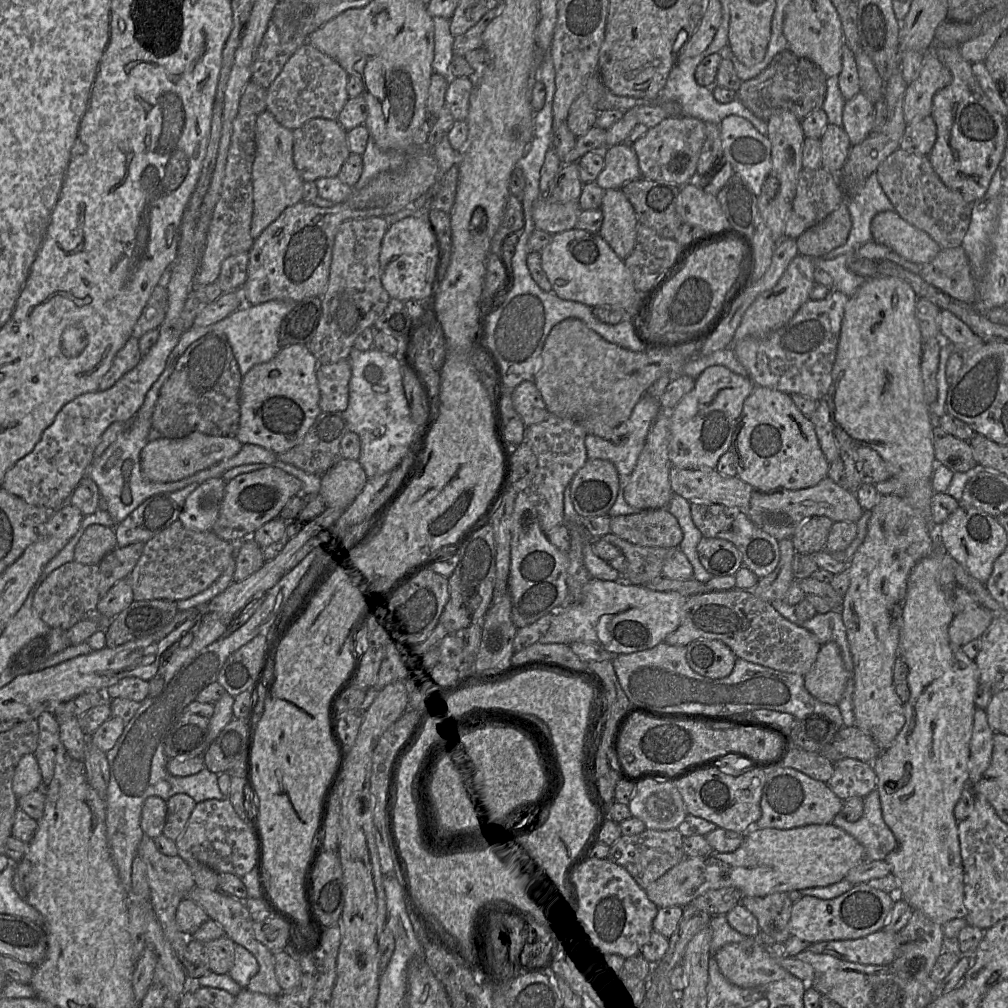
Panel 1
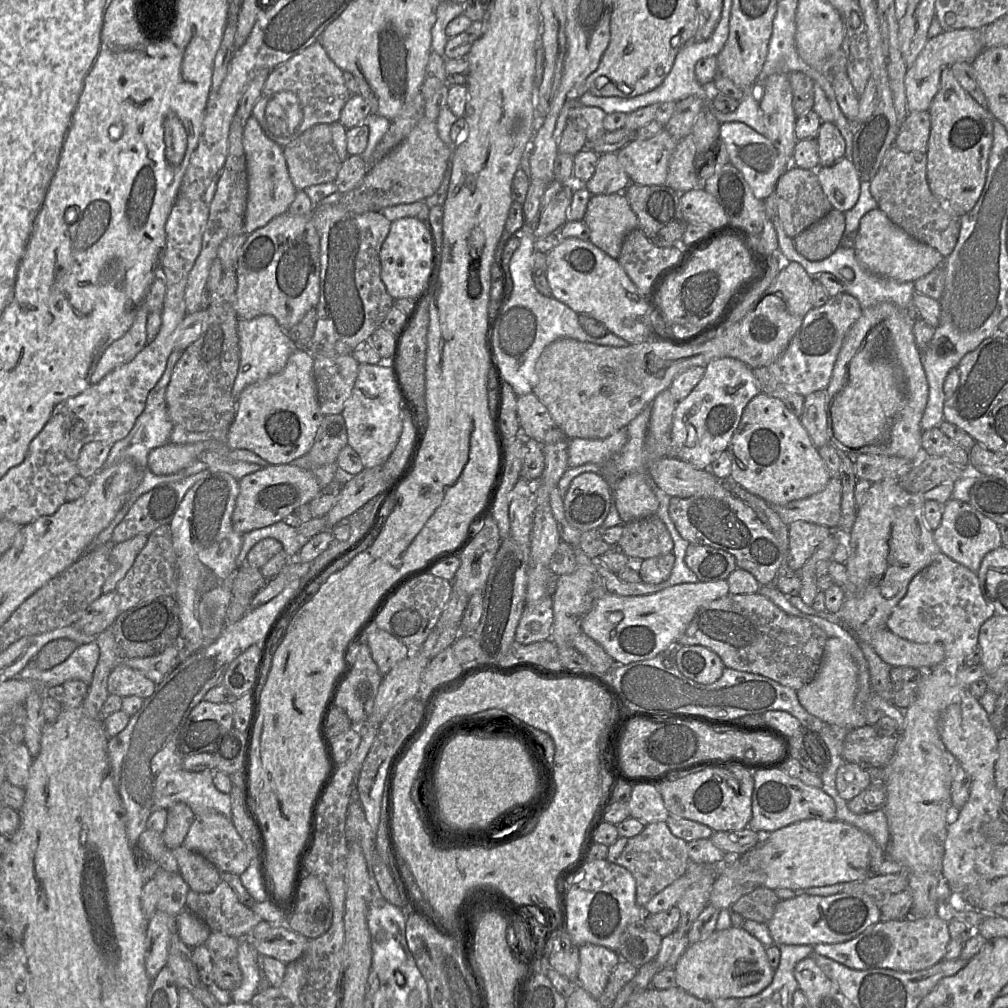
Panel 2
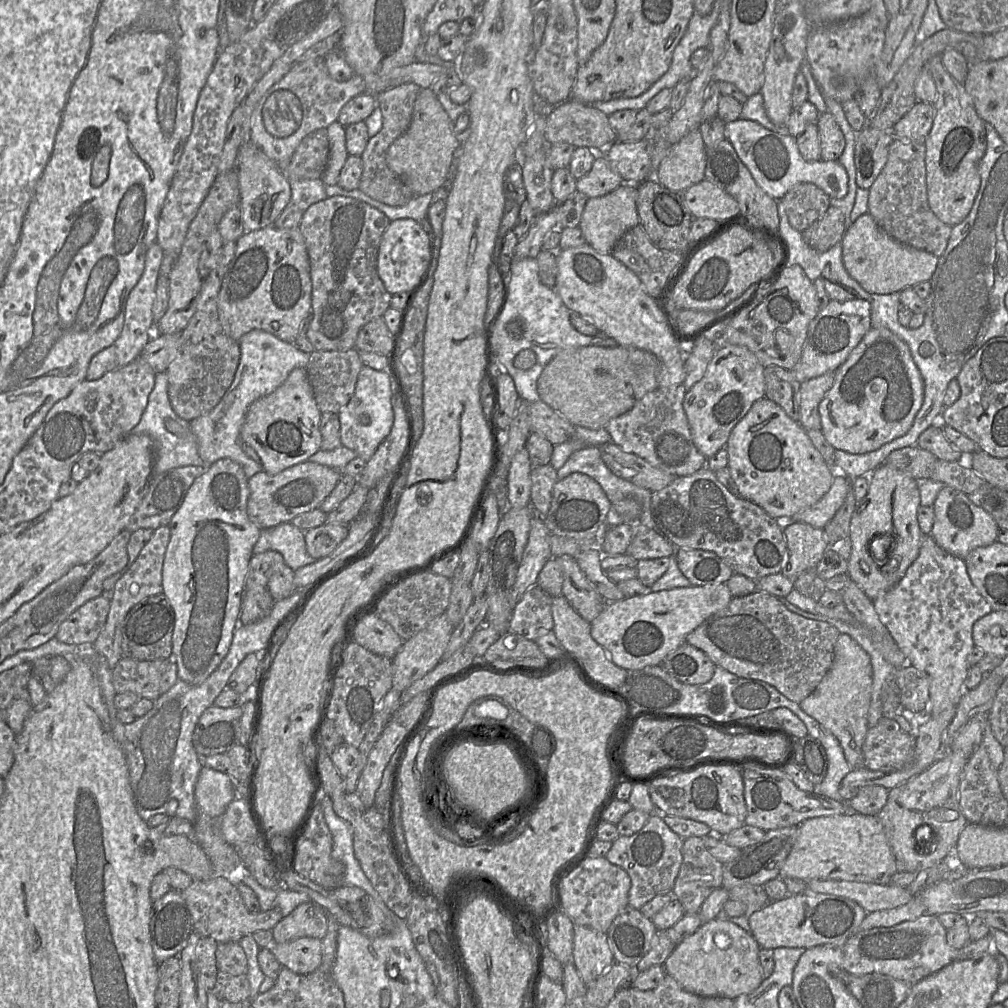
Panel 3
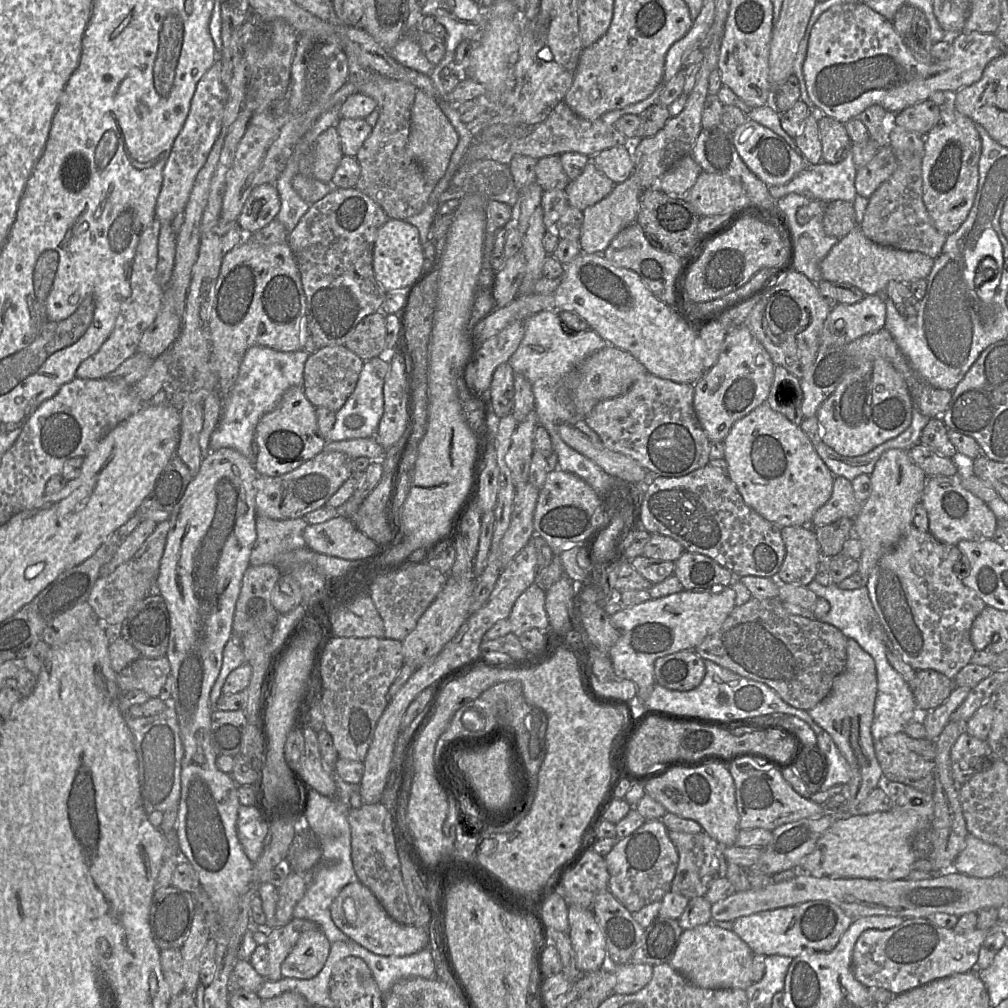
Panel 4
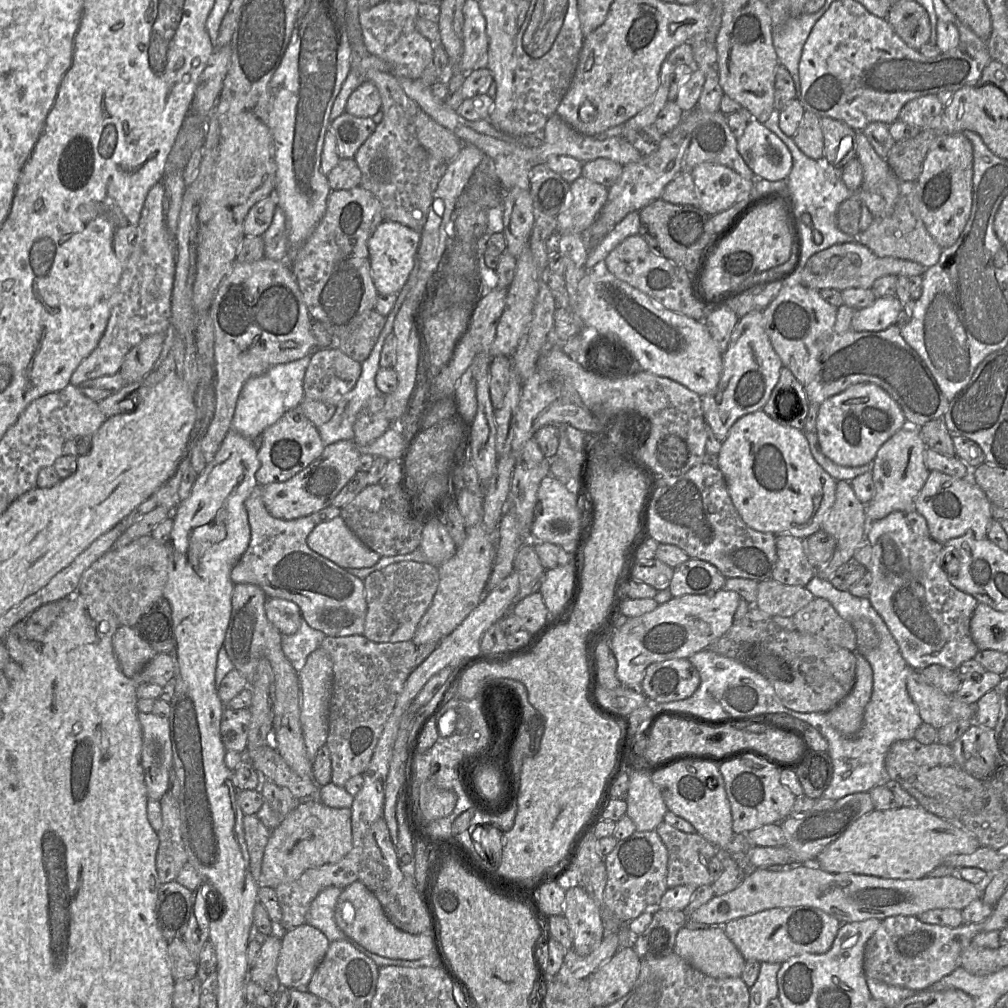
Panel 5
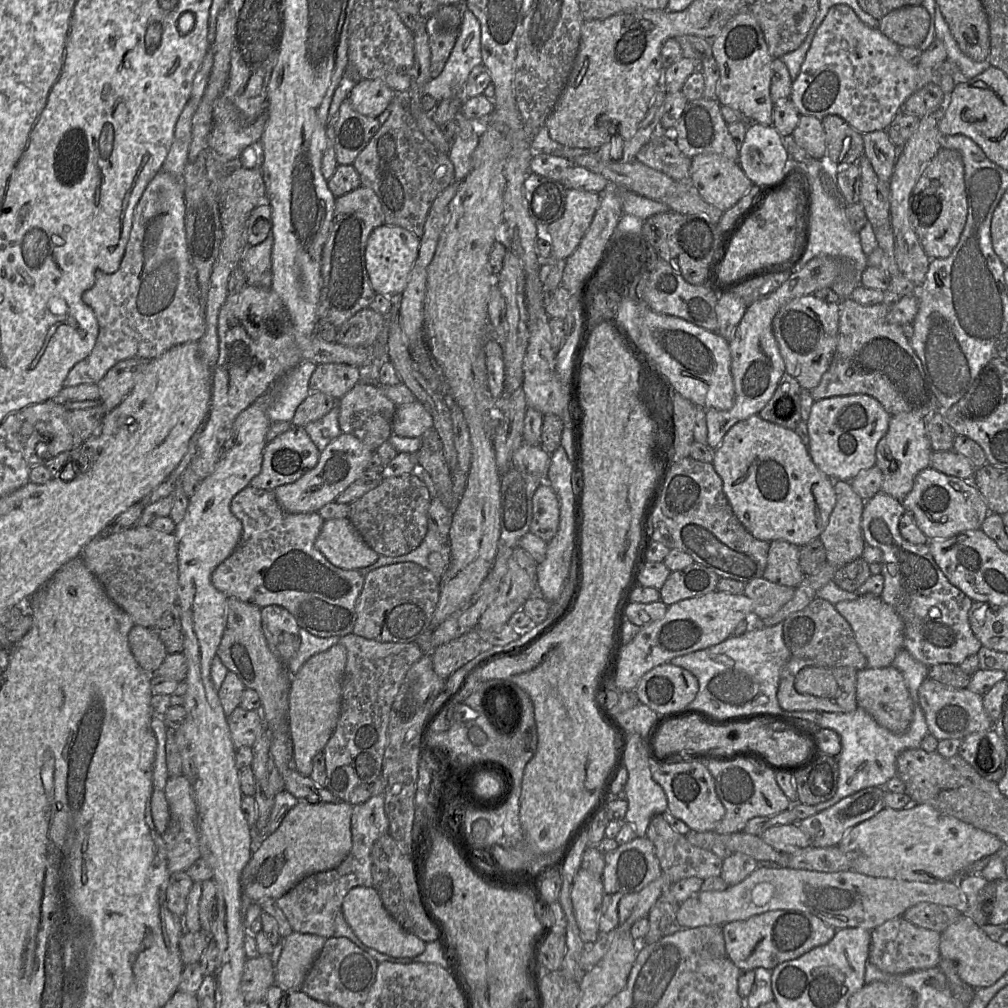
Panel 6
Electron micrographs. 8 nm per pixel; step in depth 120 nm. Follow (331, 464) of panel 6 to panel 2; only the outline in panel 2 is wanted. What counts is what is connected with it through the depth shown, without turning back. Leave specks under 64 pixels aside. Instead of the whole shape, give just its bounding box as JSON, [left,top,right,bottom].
[232,464,322,535]

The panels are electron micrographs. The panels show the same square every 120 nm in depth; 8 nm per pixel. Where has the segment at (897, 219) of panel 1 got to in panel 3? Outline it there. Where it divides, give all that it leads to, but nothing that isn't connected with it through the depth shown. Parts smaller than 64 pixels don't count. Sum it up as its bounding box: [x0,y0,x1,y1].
[842,212,938,293]

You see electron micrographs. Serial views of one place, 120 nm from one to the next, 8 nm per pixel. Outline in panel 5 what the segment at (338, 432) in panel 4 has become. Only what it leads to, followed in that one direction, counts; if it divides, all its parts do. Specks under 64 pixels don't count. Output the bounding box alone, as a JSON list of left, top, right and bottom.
[317,284,409,447]

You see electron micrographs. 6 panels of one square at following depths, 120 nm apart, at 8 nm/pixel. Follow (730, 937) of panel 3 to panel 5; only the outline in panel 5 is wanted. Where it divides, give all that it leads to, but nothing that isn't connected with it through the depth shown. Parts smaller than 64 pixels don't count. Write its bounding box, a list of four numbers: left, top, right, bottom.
[674,926,746,978]

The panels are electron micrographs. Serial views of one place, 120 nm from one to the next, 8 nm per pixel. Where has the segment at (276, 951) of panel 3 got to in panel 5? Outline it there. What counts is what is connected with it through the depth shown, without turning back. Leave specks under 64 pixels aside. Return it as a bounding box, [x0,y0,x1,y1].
[277,924,330,991]

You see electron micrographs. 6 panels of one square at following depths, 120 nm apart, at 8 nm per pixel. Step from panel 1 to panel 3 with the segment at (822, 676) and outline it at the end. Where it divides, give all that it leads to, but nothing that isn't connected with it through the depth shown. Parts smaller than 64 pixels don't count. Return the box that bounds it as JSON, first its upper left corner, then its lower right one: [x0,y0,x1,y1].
[799,634,873,769]

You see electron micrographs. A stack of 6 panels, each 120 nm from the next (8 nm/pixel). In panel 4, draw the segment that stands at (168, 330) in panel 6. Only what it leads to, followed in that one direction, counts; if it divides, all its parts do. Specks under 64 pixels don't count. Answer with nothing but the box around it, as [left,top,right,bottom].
[77,218,165,378]

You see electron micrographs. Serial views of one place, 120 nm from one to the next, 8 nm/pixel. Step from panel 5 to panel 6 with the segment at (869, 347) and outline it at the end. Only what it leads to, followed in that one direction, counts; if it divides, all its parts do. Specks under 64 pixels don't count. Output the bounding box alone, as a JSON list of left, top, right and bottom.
[809,297,939,419]

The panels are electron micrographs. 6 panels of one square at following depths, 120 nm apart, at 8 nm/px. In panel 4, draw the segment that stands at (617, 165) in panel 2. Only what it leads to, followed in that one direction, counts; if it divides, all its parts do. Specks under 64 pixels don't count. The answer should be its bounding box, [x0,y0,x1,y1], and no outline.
[565,161,614,212]

